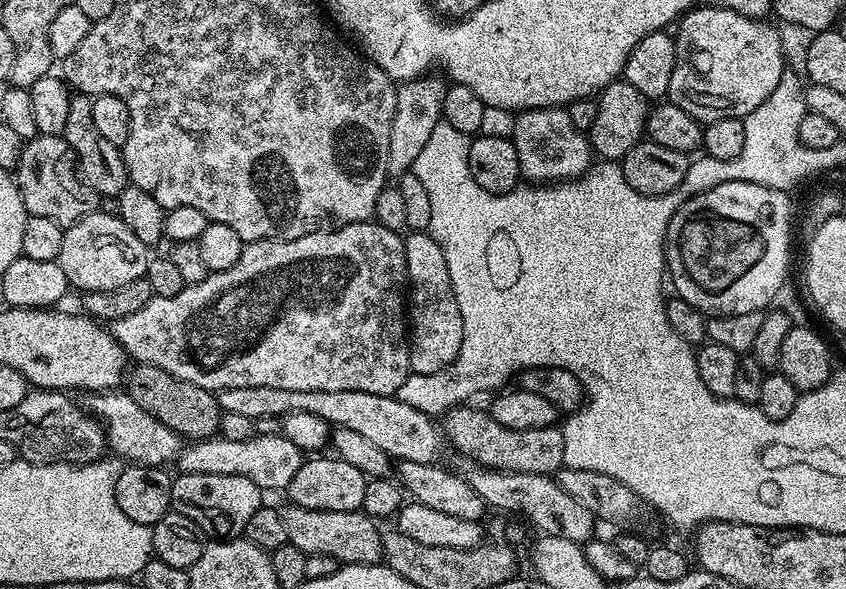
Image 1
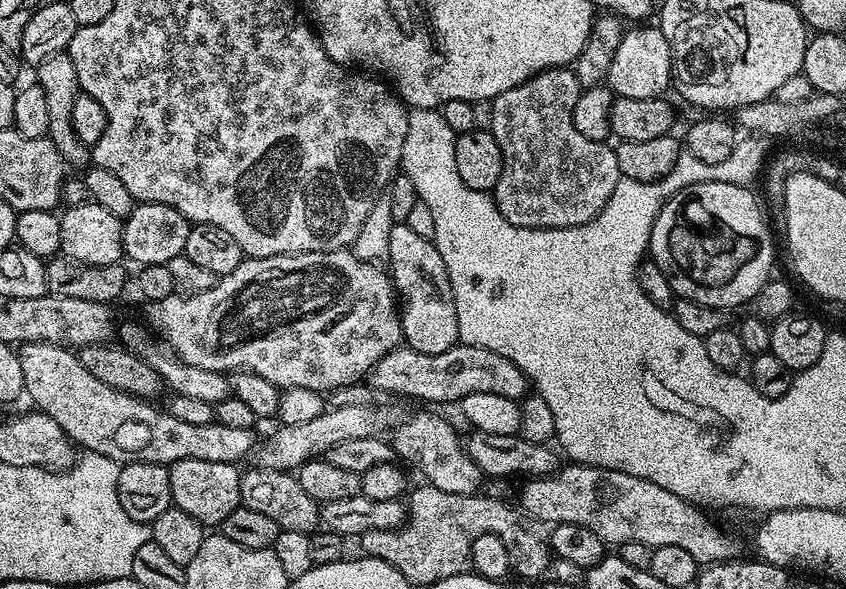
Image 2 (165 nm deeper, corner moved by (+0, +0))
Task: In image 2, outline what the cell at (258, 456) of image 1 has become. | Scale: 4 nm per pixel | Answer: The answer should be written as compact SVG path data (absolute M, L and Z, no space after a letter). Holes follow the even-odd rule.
M341 403L337 408L329 407L310 422L301 422L298 426L277 427L277 432L265 444L263 441L259 445L254 456L255 463L259 467L270 470L292 472L308 460L314 460L326 454L329 449L338 446L338 442L346 442L349 438L383 437L405 419L406 412L403 412L395 403L355 404L354 406Z

